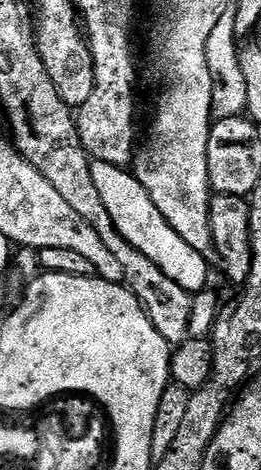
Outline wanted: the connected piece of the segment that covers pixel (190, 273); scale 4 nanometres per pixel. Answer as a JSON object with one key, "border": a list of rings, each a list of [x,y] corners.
{"border":[[[95,161],[91,164],[91,176],[93,185],[97,185],[97,193],[101,193],[101,201],[105,201],[105,209],[109,209],[109,217],[113,217],[113,225],[117,225],[129,245],[149,257],[149,261],[153,261],[153,265],[157,265],[165,277],[181,285],[181,289],[192,293],[206,289],[208,256],[181,241],[130,170]]]}

